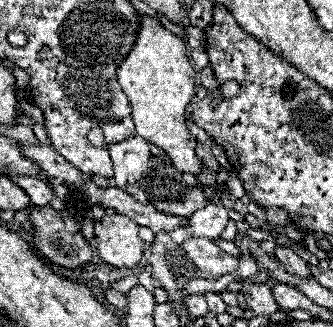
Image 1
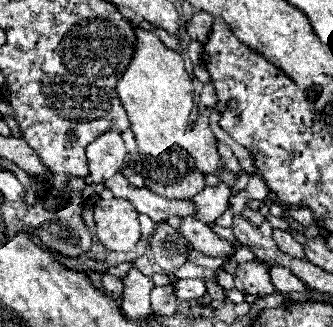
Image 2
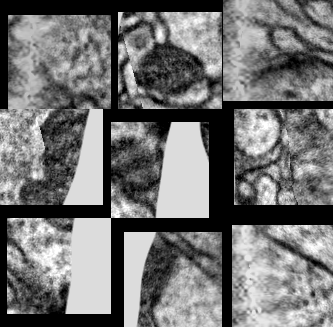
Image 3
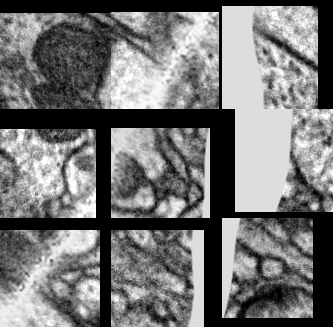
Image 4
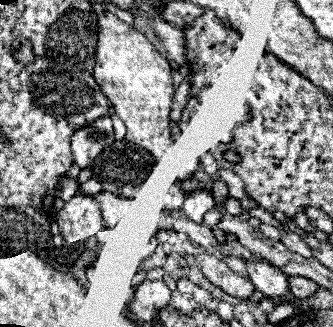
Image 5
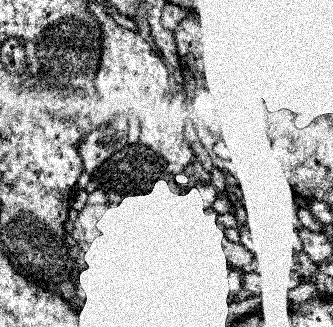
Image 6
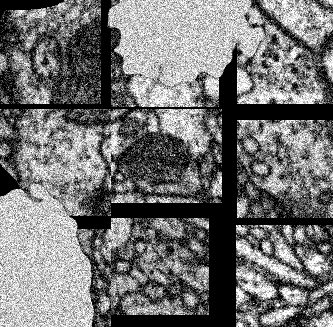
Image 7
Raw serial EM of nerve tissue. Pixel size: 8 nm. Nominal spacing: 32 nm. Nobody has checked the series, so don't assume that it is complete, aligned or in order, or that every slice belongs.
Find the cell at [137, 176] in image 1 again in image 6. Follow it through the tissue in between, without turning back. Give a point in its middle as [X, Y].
[97, 148]

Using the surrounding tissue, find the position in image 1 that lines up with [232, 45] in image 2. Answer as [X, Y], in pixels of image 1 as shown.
[230, 29]

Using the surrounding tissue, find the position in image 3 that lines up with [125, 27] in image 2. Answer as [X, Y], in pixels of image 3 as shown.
[168, 252]

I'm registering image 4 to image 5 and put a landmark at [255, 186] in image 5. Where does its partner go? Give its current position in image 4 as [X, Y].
[307, 168]

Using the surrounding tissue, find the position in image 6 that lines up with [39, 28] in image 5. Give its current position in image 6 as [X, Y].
[31, 32]

